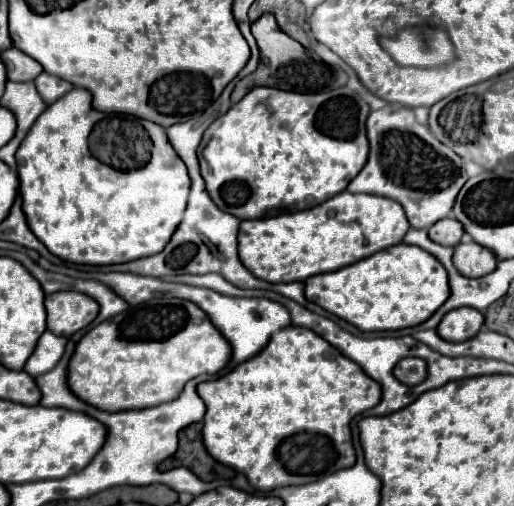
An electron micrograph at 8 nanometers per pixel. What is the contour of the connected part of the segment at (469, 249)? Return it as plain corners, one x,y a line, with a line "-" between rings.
468,241
460,243
454,249
454,265
466,277
484,277
486,273
492,273
492,269
496,269
498,259
490,249

